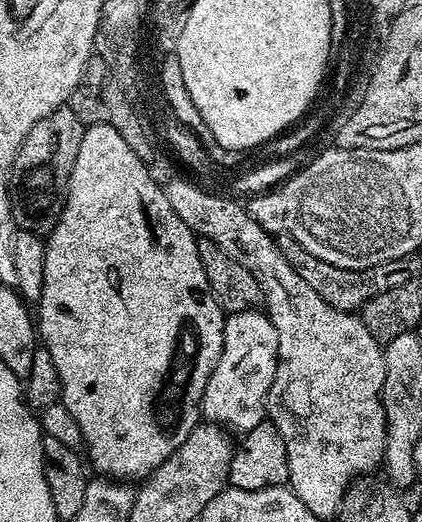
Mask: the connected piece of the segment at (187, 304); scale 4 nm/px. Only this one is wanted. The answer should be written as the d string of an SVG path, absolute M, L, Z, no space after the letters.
M91 125L86 128L83 143L79 143L79 155L75 155L75 167L71 167L69 188L63 198L57 226L49 232L45 241L43 291L41 298L35 302L35 324L39 341L50 352L61 384L60 404L65 405L67 411L71 411L75 423L79 423L83 449L92 472L94 469L97 472L94 474L102 478L126 483L144 479L156 471L202 420L203 391L223 351L223 327L227 316L209 291L207 271L203 271L203 263L199 259L198 235L190 231L187 223L183 223L175 211L171 211L171 203L167 203L164 188L160 184L157 186L156 180L158 178L148 164L141 161L139 155L131 151L131 147L127 147L123 135L119 135L115 127Z

